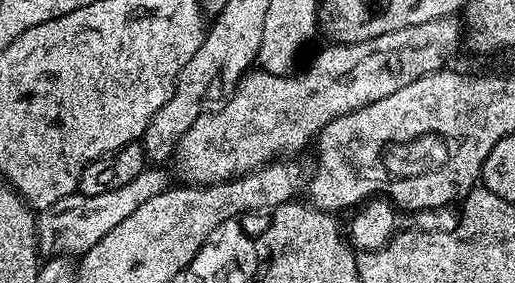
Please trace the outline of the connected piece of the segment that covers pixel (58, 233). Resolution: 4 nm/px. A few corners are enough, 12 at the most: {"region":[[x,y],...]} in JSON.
{"region":[[146,167],[110,193],[76,192],[36,217],[40,253],[91,249],[173,178]]}

